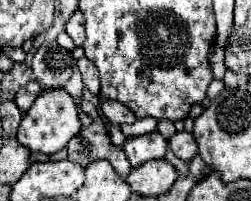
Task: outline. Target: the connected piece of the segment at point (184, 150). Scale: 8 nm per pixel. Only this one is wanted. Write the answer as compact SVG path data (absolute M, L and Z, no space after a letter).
M176 132L170 140L168 140L172 152L184 160L184 162L190 162L196 154L198 154L198 144L194 140L194 136L190 132Z

